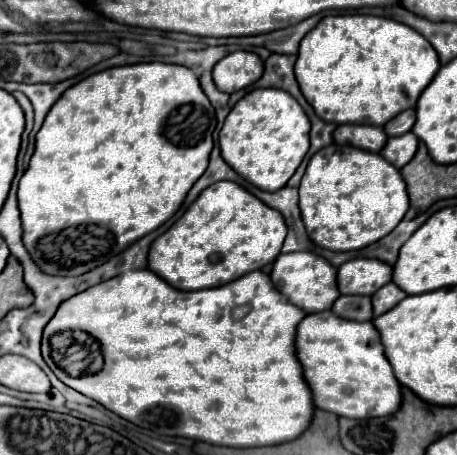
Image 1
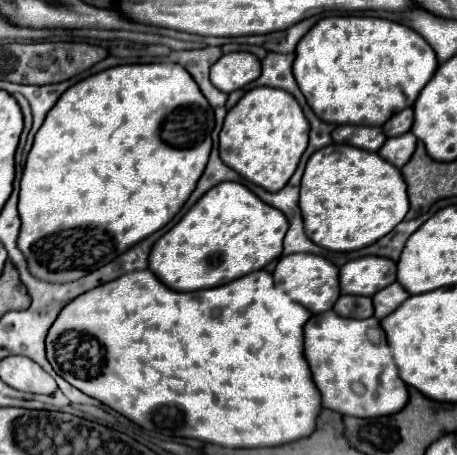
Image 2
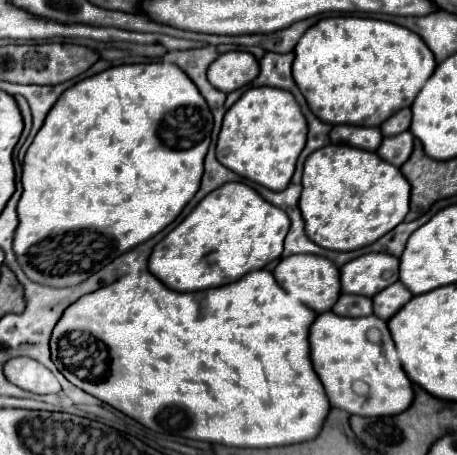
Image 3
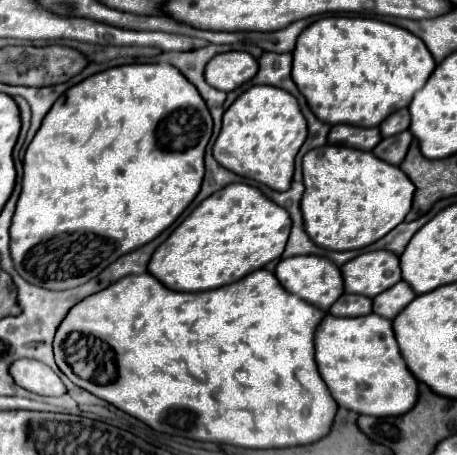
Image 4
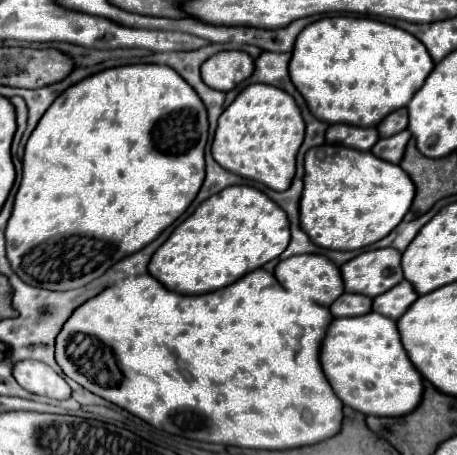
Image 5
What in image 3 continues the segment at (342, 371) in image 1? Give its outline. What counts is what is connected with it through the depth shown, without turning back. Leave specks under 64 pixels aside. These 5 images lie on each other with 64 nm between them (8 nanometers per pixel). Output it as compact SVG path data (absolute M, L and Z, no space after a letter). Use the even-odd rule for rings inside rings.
M322 312L310 326L308 342L314 372L332 408L358 416L394 416L412 404L412 382L398 362L386 322L378 316L344 318L334 312Z

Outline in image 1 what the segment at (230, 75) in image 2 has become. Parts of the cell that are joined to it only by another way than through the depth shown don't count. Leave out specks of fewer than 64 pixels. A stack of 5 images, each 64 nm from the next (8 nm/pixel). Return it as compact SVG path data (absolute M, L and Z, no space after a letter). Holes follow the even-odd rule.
M244 50L224 56L212 72L214 84L228 94L248 88L262 74L264 74L264 62L260 60L260 56L254 52L244 52Z

